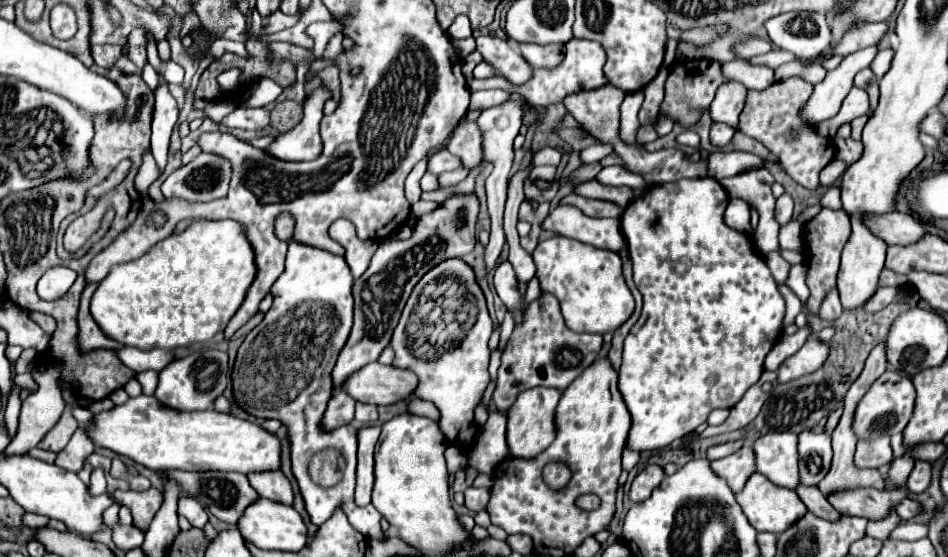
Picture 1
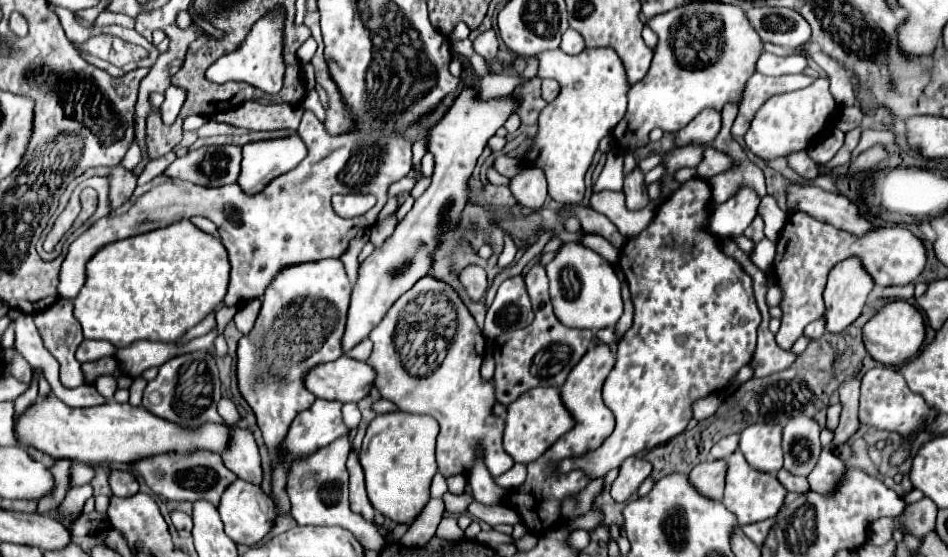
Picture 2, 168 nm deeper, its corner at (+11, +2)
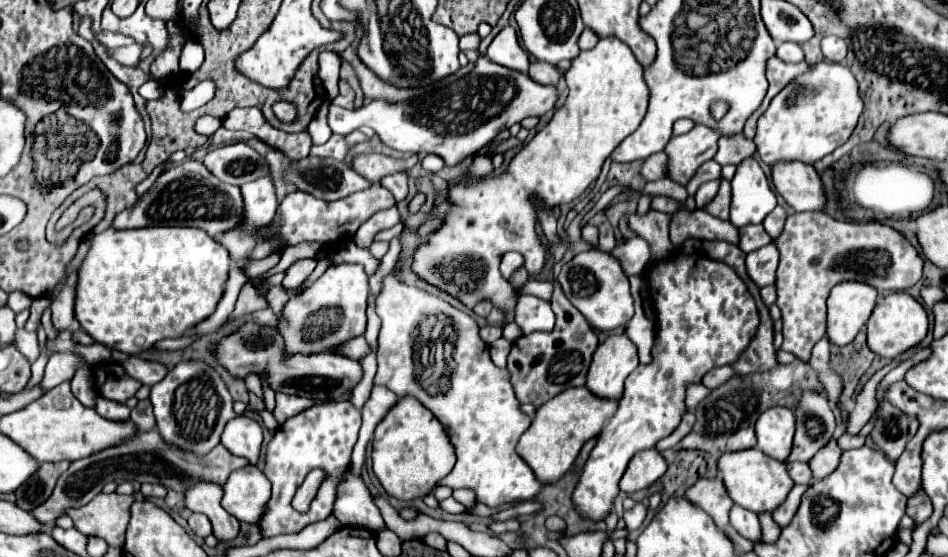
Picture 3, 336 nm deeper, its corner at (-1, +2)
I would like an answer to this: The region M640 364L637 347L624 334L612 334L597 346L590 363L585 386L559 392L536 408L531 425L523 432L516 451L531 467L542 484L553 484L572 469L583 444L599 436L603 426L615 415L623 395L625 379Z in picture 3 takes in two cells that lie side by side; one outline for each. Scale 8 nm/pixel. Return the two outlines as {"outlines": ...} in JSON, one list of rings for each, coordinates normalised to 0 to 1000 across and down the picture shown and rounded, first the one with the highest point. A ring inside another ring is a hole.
{"outlines":[[[[646,600],[630,621],[617,693],[634,716],[654,718],[659,680],[675,654],[672,623],[658,600]]],[[[618,693],[592,702],[565,732],[560,763],[550,781],[544,810],[552,829],[560,838],[569,865],[574,871],[583,869],[603,842],[615,797],[633,781],[636,765],[649,745],[651,732],[652,718],[634,716]]]]}

